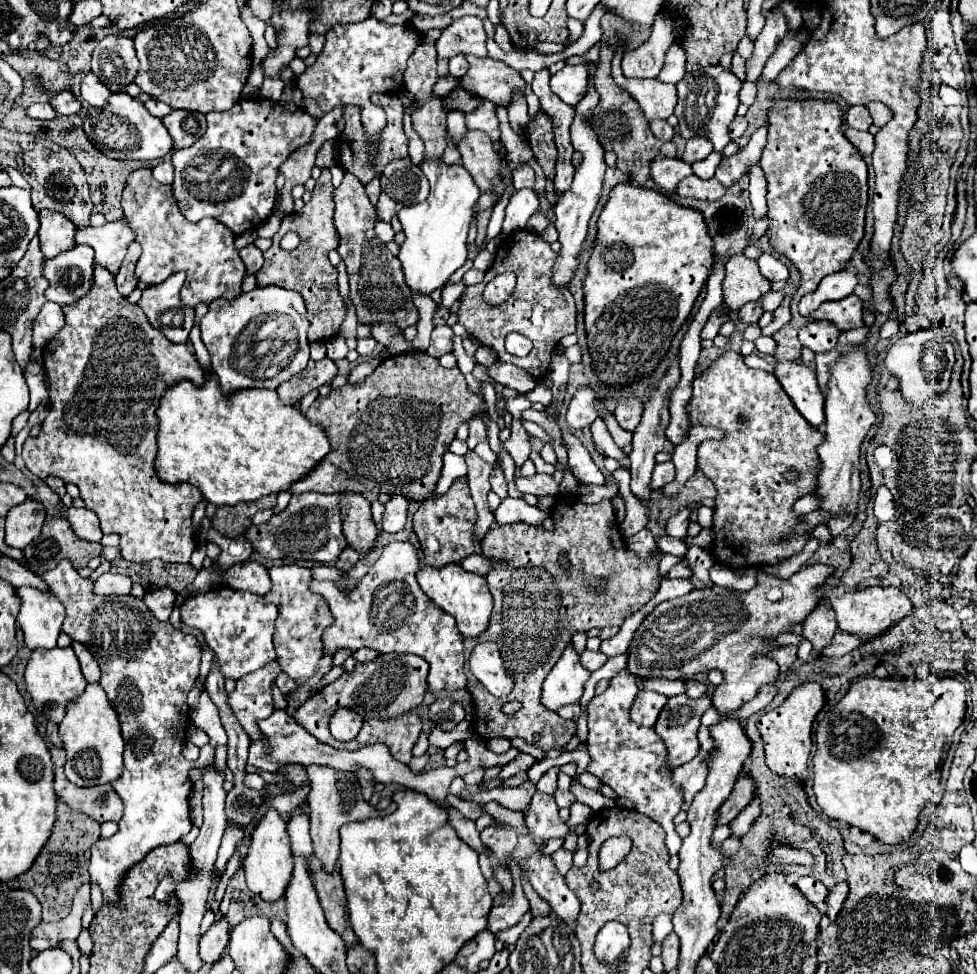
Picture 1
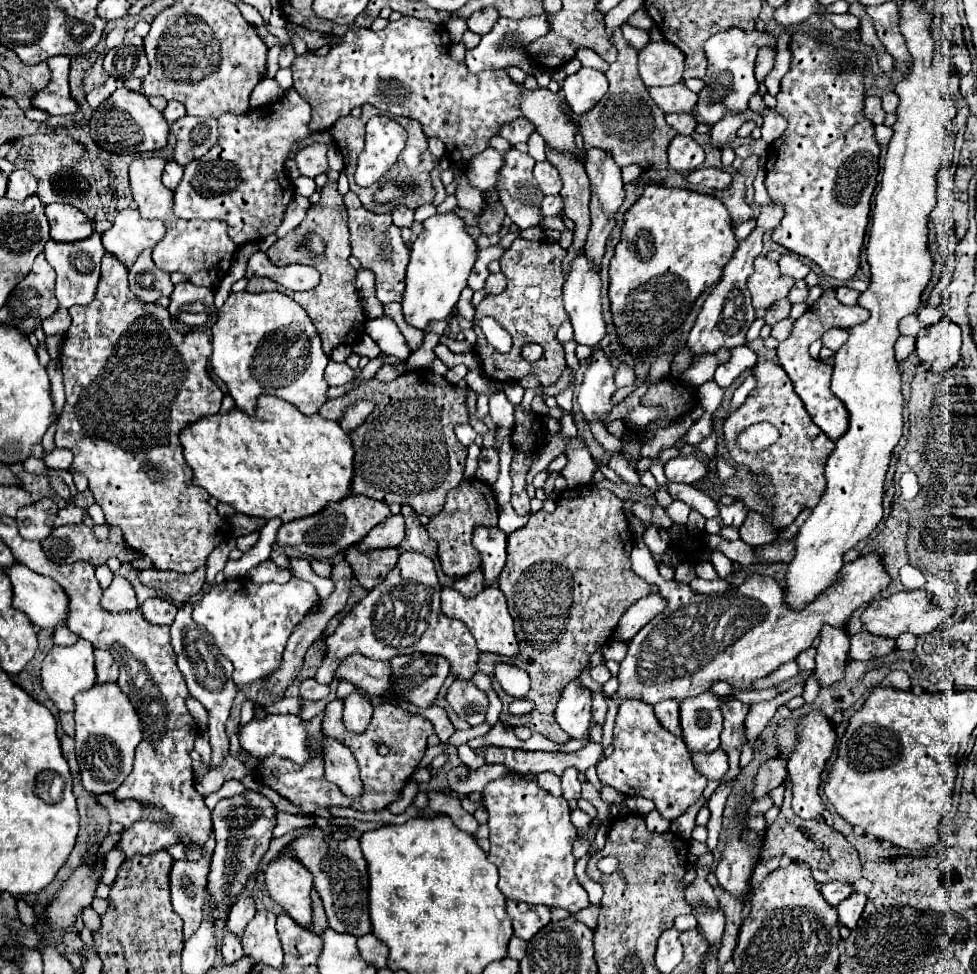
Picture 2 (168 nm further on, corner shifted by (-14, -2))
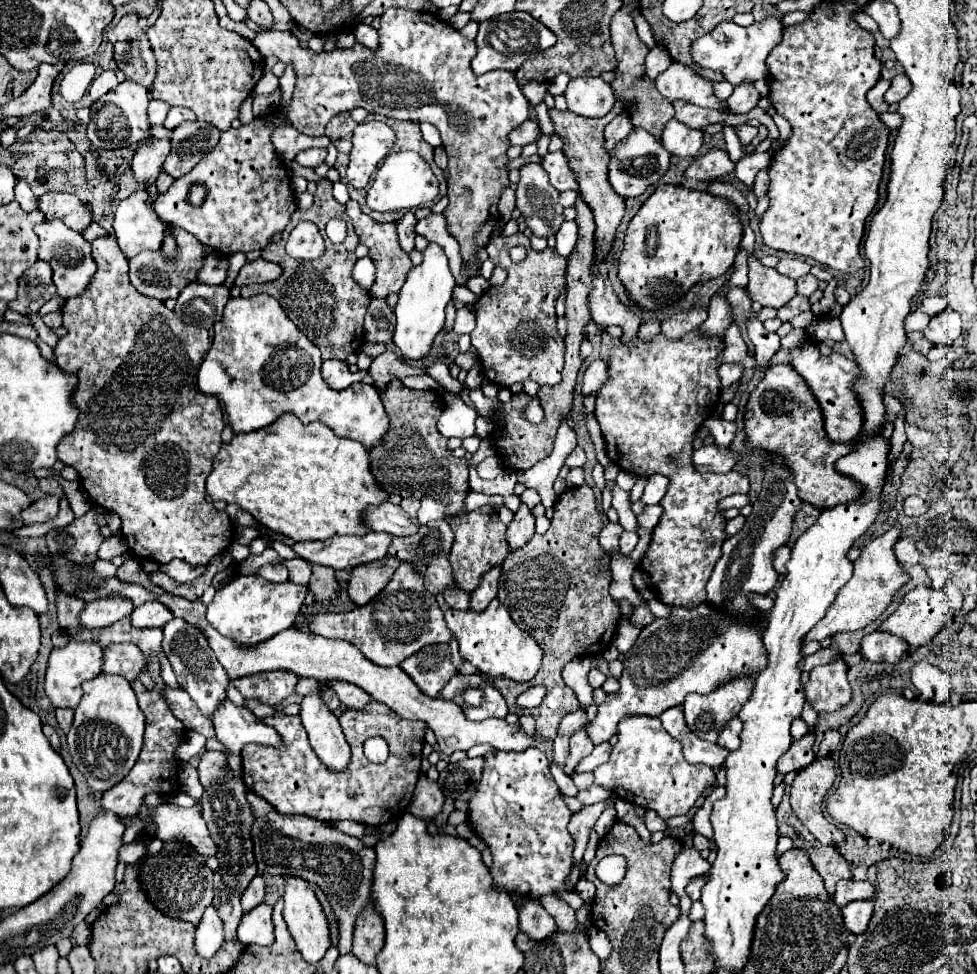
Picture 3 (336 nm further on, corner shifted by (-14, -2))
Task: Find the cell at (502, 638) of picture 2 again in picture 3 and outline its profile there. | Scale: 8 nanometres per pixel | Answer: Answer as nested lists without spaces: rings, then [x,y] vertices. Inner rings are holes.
[[[494,599],[486,611],[476,613],[476,611],[446,611],[444,615],[448,629],[454,633],[456,641],[458,641],[458,649],[460,655],[472,663],[478,671],[484,671],[484,675],[488,675],[490,679],[512,679],[516,683],[526,683],[530,681],[538,669],[540,669],[540,661],[542,661],[542,649],[540,645],[532,639],[530,633],[522,631],[510,617],[508,609]]]

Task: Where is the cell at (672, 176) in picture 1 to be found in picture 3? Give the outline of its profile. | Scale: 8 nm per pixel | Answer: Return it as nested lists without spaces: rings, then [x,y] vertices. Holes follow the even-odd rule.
[[[670,119],[662,131],[664,147],[678,157],[696,157],[702,147],[704,133],[698,129],[690,129],[678,119]]]

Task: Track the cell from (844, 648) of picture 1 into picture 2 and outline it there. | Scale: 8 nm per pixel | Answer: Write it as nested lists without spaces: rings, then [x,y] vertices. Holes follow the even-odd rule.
[[[858,631],[856,635],[850,637],[850,659],[858,661],[868,661],[874,657],[888,655],[894,649],[894,639],[888,637],[878,637],[868,631]]]

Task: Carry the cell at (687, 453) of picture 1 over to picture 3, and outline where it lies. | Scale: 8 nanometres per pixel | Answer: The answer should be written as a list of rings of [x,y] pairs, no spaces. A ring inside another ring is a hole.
[[[756,317],[746,321],[746,329],[748,329],[748,337],[750,337],[752,345],[754,345],[757,368],[761,368],[780,349],[780,337],[776,333],[768,333],[764,329],[762,321],[758,321]]]

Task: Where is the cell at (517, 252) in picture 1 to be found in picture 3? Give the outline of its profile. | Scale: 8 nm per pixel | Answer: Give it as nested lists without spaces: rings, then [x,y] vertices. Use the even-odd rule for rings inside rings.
[[[522,233],[492,237],[486,251],[494,265],[508,271],[508,279],[502,285],[484,291],[474,303],[476,329],[470,337],[472,345],[480,351],[484,375],[502,387],[510,387],[512,383],[522,383],[526,379],[532,379],[538,385],[560,383],[564,367],[564,337],[556,329],[554,303],[566,283],[566,259],[550,247],[534,251]],[[516,245],[526,247],[526,259],[522,263],[510,261],[508,251]]]

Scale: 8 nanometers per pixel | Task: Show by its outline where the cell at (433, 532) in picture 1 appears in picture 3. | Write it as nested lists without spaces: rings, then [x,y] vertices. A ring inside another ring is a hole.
[[[484,505],[472,513],[462,513],[454,519],[450,519],[450,527],[454,531],[454,545],[450,551],[454,579],[456,579],[456,585],[460,589],[472,593],[478,587],[482,575],[488,573],[492,567],[502,565],[504,557],[508,555],[510,547],[508,547],[508,541],[504,537],[506,525],[498,519],[498,513],[492,505]]]

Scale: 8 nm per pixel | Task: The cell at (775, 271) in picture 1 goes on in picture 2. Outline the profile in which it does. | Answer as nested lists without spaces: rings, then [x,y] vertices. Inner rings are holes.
[[[782,255],[778,265],[780,265],[780,271],[792,279],[804,279],[810,273],[810,267],[804,265],[796,255]]]

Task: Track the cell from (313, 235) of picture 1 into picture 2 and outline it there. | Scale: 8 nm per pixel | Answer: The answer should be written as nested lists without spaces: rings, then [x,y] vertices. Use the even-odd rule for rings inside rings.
[[[328,181],[322,187],[320,193],[320,201],[316,205],[312,205],[308,209],[306,219],[292,229],[286,237],[278,239],[268,251],[268,259],[272,263],[278,265],[290,265],[290,263],[300,263],[300,265],[312,265],[320,271],[320,283],[316,289],[310,291],[290,291],[284,289],[282,285],[278,285],[276,281],[268,279],[268,277],[256,277],[248,283],[246,291],[250,293],[262,293],[262,291],[280,291],[286,293],[288,297],[296,299],[296,303],[300,303],[308,315],[312,317],[318,335],[322,339],[322,349],[328,355],[334,347],[338,345],[352,345],[356,343],[362,333],[364,333],[364,323],[366,323],[366,315],[364,309],[360,305],[360,297],[358,297],[358,289],[356,289],[356,269],[352,265],[348,265],[348,257],[350,257],[350,233],[348,233],[348,221],[346,221],[346,205],[342,195],[336,189],[336,181]],[[310,235],[318,235],[322,237],[326,249],[322,255],[312,255],[308,249],[304,249],[300,245],[302,239],[308,239]]]

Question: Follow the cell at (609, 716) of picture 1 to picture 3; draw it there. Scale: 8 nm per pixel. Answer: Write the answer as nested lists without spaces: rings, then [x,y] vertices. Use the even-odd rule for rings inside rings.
[[[626,717],[618,727],[618,743],[608,763],[594,771],[594,783],[610,789],[616,797],[644,809],[654,809],[664,821],[686,815],[698,797],[714,785],[716,775],[710,767],[692,765],[682,755],[680,741],[672,739],[658,717]]]

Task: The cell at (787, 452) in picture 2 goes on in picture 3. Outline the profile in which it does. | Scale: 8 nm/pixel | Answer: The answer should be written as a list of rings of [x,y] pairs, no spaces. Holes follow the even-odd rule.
[[[772,365],[766,371],[766,377],[752,391],[746,405],[744,431],[748,445],[786,459],[804,503],[826,509],[840,503],[854,503],[860,497],[862,485],[838,473],[834,467],[840,457],[854,451],[854,443],[836,443],[826,437],[820,405],[792,365]]]

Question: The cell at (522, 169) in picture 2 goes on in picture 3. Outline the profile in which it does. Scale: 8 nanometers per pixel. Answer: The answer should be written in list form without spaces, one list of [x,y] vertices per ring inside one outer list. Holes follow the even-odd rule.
[[[530,163],[530,165],[524,165],[520,169],[520,181],[516,185],[516,207],[524,215],[526,225],[532,229],[532,233],[536,237],[546,239],[546,237],[558,233],[558,229],[564,221],[564,215],[562,215],[564,209],[558,203],[558,191],[550,185],[548,173],[542,169],[540,163]]]

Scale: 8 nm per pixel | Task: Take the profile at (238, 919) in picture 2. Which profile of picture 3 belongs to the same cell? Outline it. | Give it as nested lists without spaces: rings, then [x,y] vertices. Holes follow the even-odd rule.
[[[256,875],[242,895],[242,907],[244,907],[244,911],[250,911],[252,907],[260,905],[262,901],[264,901],[264,877]]]

